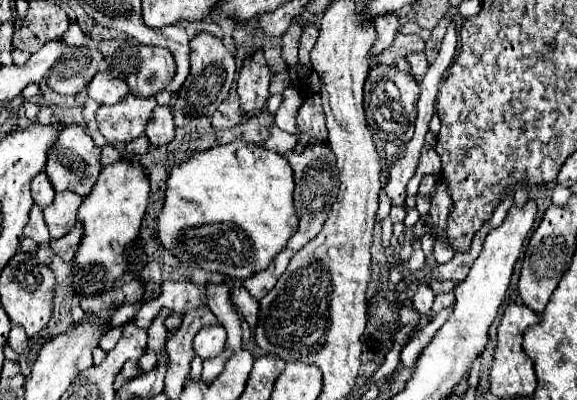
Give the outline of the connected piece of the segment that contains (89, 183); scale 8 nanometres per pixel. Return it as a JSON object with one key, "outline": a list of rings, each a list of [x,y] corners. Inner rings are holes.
{"outline":[[[67,125],[59,131],[53,147],[47,151],[47,165],[45,173],[49,175],[55,191],[73,191],[81,197],[87,197],[99,177],[101,171],[101,153],[99,147],[95,147],[93,139],[87,135],[87,131],[79,125]]]}

